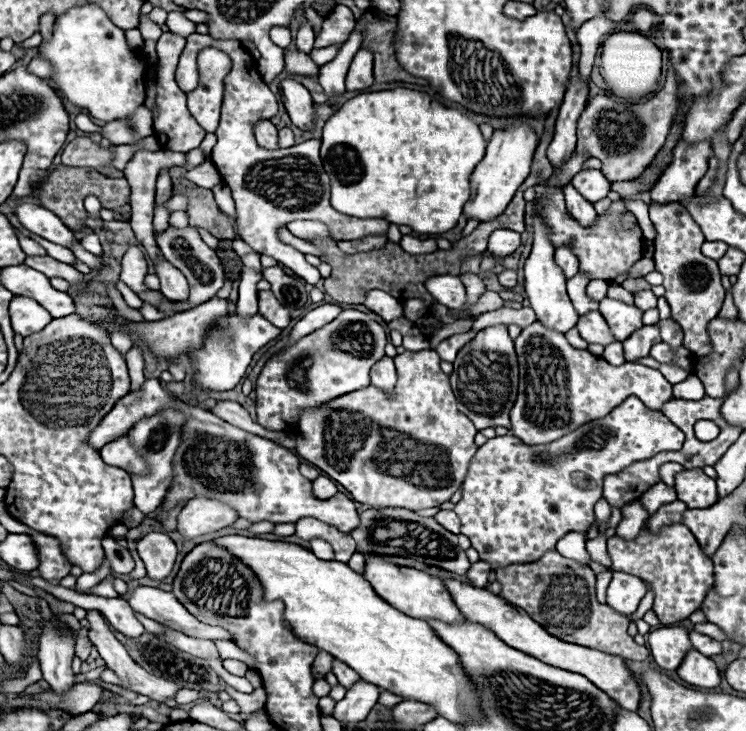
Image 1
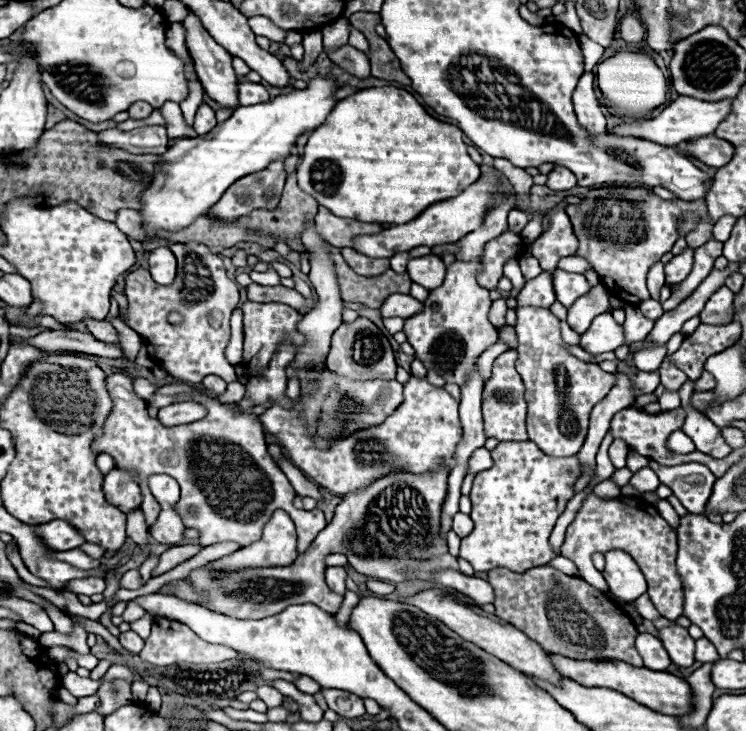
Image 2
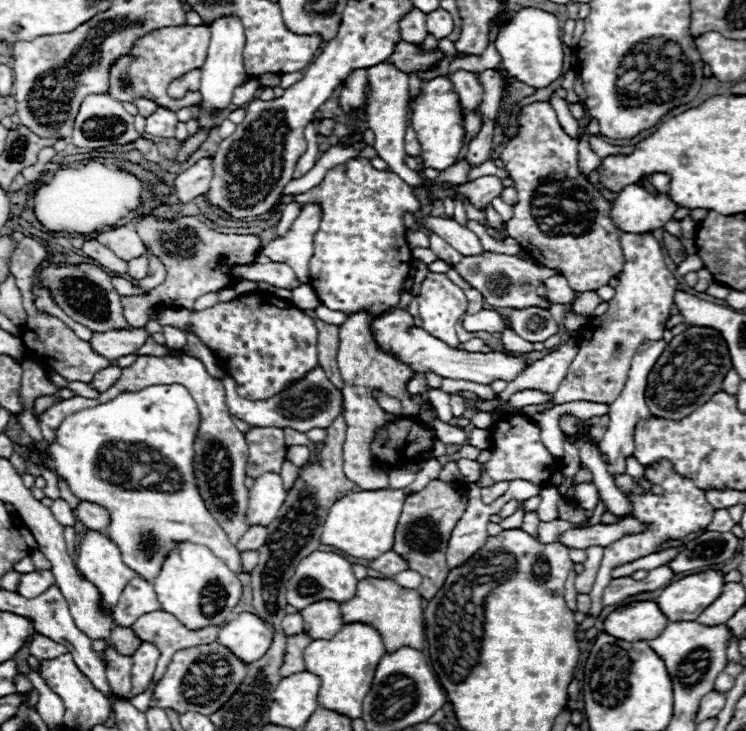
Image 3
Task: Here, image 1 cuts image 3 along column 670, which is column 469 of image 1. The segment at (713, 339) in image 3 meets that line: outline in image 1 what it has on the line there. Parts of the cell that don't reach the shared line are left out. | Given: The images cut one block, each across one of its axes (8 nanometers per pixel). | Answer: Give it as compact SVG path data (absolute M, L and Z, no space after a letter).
M504 324L480 330L468 344L460 348L454 360L454 372L450 374L450 384L458 398L458 410L466 414L478 430L490 426L510 428L510 410L518 392L518 362L514 342Z

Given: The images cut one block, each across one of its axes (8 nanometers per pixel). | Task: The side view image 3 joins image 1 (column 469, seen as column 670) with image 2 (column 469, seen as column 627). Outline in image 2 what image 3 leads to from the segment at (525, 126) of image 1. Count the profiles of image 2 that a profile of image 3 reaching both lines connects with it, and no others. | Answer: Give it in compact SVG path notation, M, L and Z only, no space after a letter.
M492 176L478 178L478 182L468 186L460 196L428 206L418 218L414 218L406 224L398 224L394 228L378 232L378 234L356 236L354 238L354 250L360 254L368 254L370 258L392 258L394 254L408 252L416 246L438 246L438 244L458 242L468 232L476 230L476 226L480 226L486 210L494 204L496 194L500 192L498 188L500 188L500 184Z

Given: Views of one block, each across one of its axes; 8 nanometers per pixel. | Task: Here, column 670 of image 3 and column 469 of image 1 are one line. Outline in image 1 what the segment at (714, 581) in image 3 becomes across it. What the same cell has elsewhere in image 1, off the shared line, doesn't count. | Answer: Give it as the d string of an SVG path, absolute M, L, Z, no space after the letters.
M444 580L454 604L458 606L460 614L464 614L464 618L468 622L474 624L482 624L484 628L492 630L502 642L506 642L508 646L526 652L530 656L536 656L538 660L562 668L562 670L570 670L576 674L586 676L596 688L600 688L602 692L606 692L618 706L636 712L638 710L638 700L640 700L640 688L636 678L632 676L632 672L624 666L622 658L612 658L612 654L600 654L598 650L588 650L584 646L568 646L568 642L560 642L558 638L552 638L538 622L534 622L524 610L520 610L518 606L508 604L504 598L500 598L498 594L492 594L488 588L476 588L472 584L466 582L458 582L458 580Z

